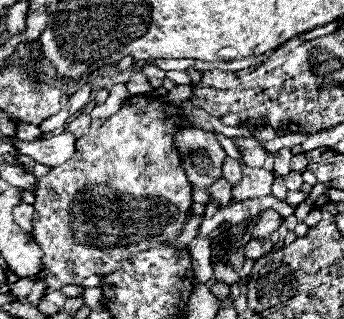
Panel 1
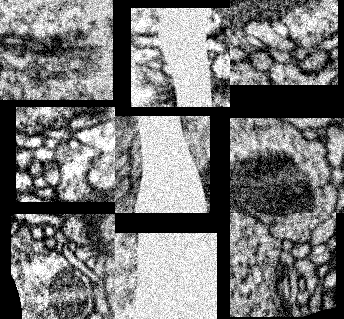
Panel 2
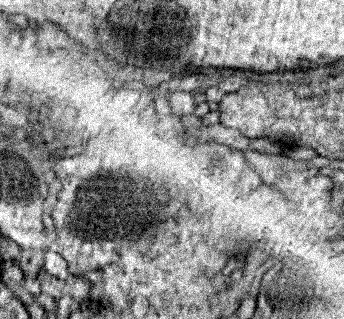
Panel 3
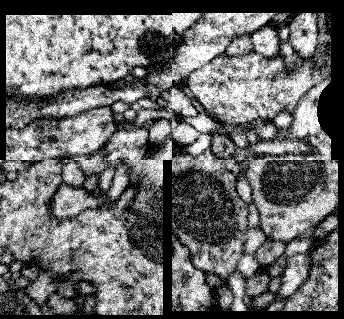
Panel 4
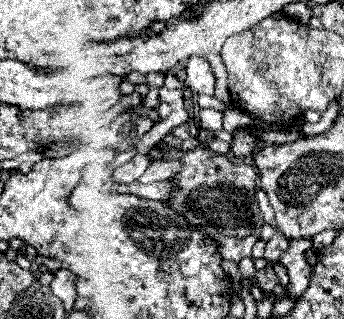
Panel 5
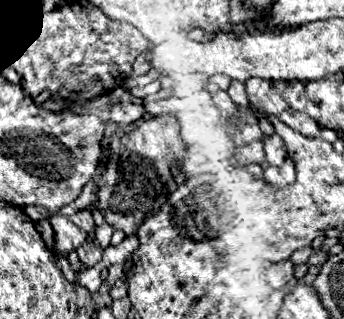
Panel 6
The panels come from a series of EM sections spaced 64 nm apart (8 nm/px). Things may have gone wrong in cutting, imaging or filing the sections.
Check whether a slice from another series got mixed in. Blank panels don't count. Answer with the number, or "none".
none

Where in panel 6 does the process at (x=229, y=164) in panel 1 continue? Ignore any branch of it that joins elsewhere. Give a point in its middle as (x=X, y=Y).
(x=274, y=149)

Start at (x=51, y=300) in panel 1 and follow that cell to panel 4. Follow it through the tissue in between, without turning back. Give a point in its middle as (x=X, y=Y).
(x=257, y=285)

